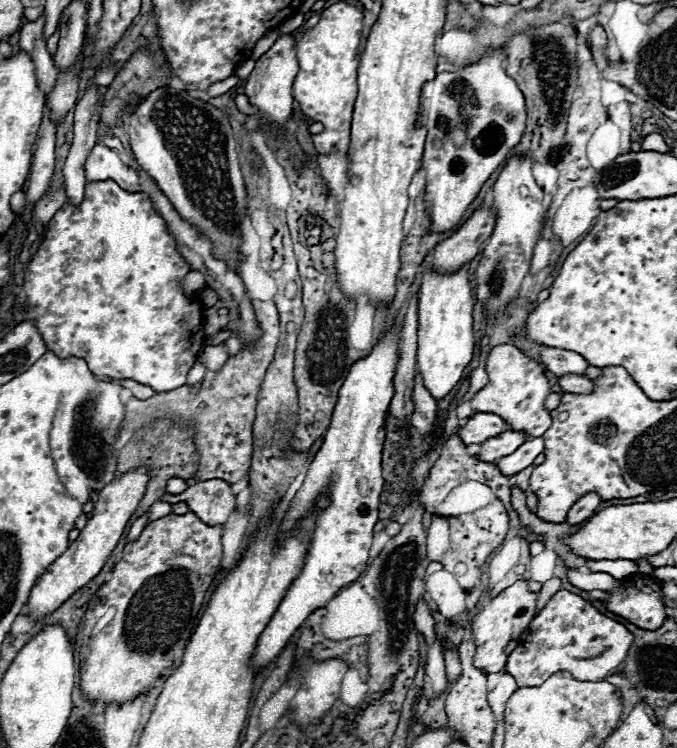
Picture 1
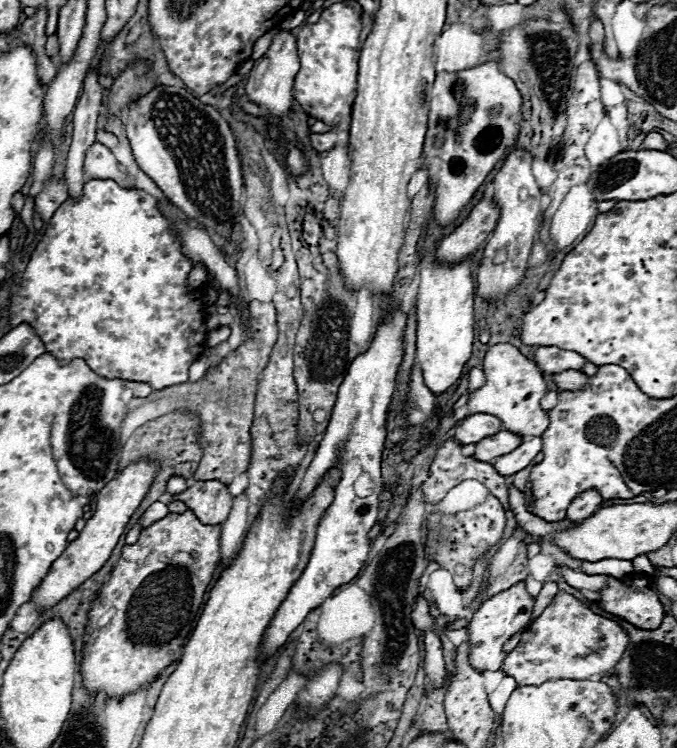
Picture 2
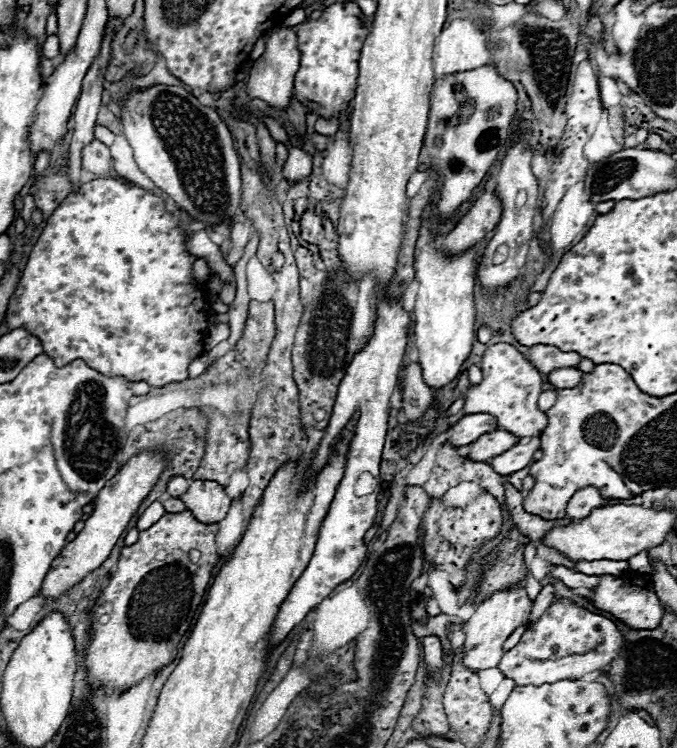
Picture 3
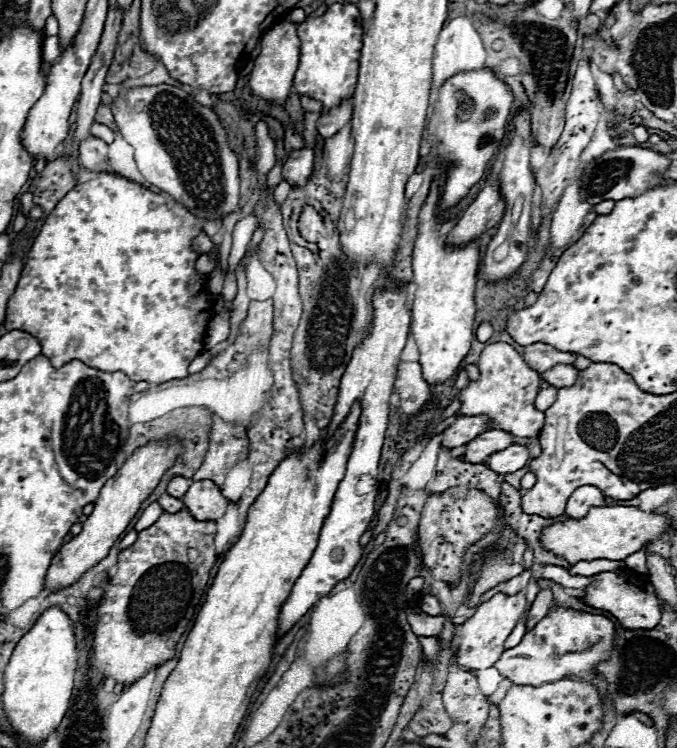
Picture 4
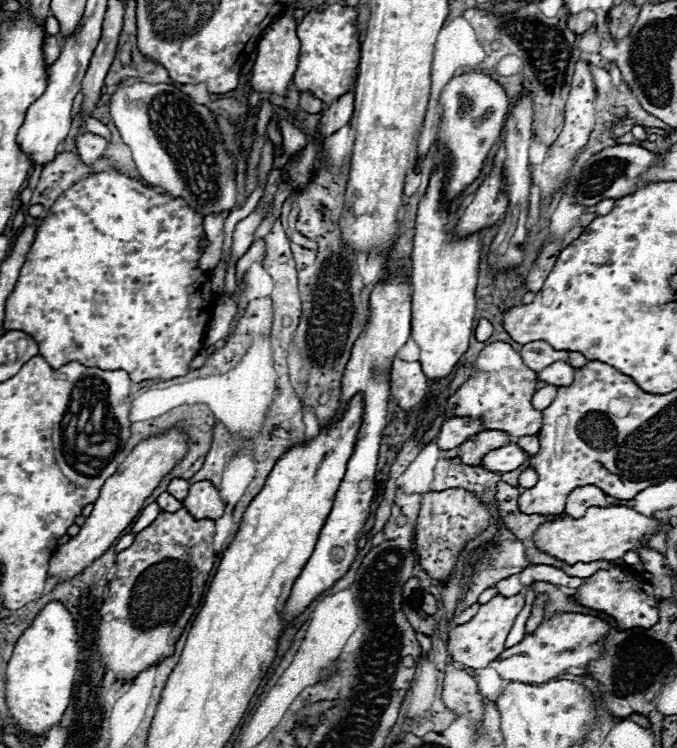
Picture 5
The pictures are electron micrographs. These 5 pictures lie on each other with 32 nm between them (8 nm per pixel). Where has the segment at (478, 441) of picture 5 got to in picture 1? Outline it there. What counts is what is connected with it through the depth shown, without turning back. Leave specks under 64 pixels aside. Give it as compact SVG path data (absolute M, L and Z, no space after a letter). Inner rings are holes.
M502 432L490 440L484 440L480 444L480 452L476 454L480 460L484 462L494 462L502 456L508 456L510 452L514 452L518 446L522 446L526 440L526 434L524 432Z

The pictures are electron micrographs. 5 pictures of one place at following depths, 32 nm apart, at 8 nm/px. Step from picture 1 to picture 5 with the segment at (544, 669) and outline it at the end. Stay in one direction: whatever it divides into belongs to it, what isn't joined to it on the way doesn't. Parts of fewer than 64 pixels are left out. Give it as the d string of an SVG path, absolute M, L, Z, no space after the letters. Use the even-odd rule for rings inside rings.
M560 614L548 622L542 622L532 634L526 634L520 644L506 648L494 662L488 664L488 668L494 668L504 680L518 680L522 684L542 684L568 670L582 672L586 664L598 656L608 630L610 624L598 616Z

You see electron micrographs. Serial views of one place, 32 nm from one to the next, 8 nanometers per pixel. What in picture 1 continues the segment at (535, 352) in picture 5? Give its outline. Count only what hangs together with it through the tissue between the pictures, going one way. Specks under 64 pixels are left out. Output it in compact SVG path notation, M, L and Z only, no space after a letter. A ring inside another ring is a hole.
M544 348L540 350L540 358L538 362L544 366L544 370L556 374L556 376L562 376L562 372L578 372L578 374L584 374L588 362L576 354L576 352L570 352L570 350L560 350L560 348Z

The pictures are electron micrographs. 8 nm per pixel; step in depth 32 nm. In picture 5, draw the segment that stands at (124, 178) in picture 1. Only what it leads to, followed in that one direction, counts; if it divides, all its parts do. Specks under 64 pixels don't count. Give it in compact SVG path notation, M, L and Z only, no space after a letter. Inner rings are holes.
M84 132L84 134L76 136L76 150L86 164L94 164L98 158L102 158L102 154L106 150L106 140L98 134Z

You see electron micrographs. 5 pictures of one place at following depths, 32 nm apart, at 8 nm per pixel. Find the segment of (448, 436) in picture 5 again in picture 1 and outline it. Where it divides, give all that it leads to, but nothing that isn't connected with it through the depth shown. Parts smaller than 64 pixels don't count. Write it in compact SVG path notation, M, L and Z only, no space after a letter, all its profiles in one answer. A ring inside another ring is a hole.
M480 412L480 414L470 416L468 422L458 428L456 434L464 444L480 444L482 440L488 440L490 436L498 436L504 430L508 428L500 416Z

